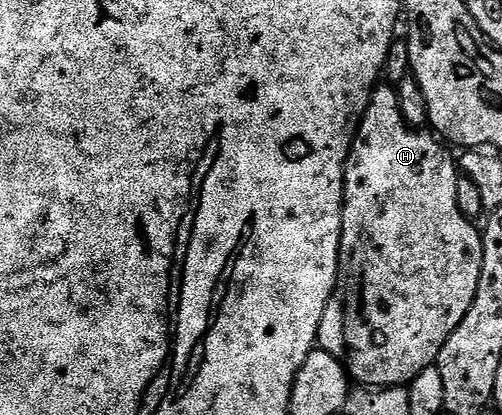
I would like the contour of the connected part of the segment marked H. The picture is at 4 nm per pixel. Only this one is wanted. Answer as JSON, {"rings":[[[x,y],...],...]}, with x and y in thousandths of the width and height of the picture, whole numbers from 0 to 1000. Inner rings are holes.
{"rings":[[[775,200],[753,202],[735,234],[719,294],[711,299],[703,349],[695,359],[695,381],[687,388],[687,477],[679,492],[679,612],[671,627],[671,689],[643,749],[643,769],[631,800],[631,831],[651,843],[667,865],[675,865],[689,899],[719,933],[813,930],[845,889],[869,882],[882,827],[890,827],[898,798],[906,798],[906,788],[922,778],[922,759],[930,759],[954,692],[962,643],[960,554],[952,545],[948,552],[942,545],[948,540],[936,525],[924,523],[914,508],[914,489],[906,489],[912,390],[884,359],[888,352],[861,318],[847,318],[855,316],[819,304],[803,287],[795,267],[789,212]]]}

